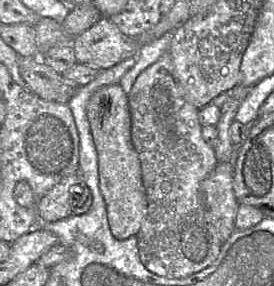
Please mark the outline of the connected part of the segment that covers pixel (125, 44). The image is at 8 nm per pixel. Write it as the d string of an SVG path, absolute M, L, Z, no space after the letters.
M102 17L91 28L73 38L72 47L77 63L104 70L137 56L141 45L135 38L123 34L108 18Z

